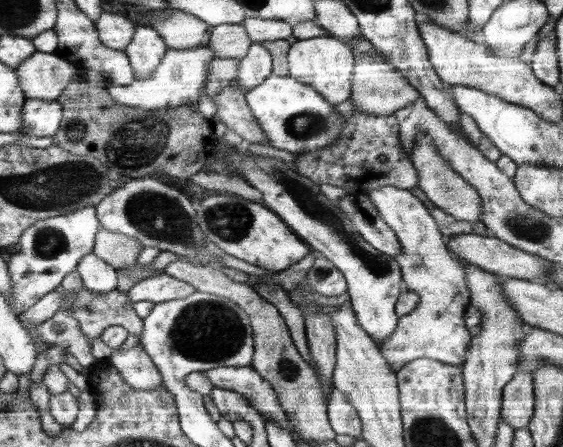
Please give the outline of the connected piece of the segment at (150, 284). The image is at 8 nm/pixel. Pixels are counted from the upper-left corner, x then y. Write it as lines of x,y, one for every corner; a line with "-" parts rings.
159,273
142,279
136,283
128,292
131,302
141,300
149,301
151,304
163,303
166,301
185,299
192,296
196,290
191,284

